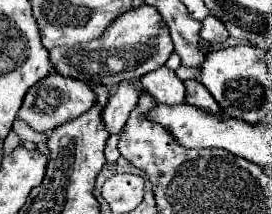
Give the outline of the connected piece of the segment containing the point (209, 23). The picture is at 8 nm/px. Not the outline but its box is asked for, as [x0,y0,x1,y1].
[199,16,229,44]

